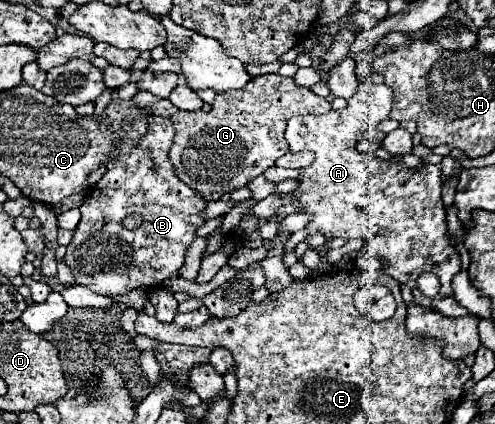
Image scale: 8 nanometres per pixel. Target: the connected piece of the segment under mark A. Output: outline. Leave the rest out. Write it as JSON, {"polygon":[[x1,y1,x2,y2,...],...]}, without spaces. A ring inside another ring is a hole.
{"polygon":[[366,82,358,86,358,92,348,100,344,110,290,118,284,132,290,152,310,150,316,154,316,160,312,166,302,168,298,188,284,196,284,206,276,216,310,212,314,214,314,220,306,226,310,234,322,232,324,236,342,236,346,240,362,238,364,250,374,252,383,264,382,271,412,288,414,302,434,308,444,316,464,316,468,314,466,308,452,296,452,278,460,272,460,256,450,248,450,240,446,240,440,164,424,164,412,172,400,162,364,156,356,150,358,140,376,130,388,118,390,108,390,88],[294,202,300,202,302,208,296,208],[424,272,432,272,440,280,440,290,432,298,424,296,416,284]]}

